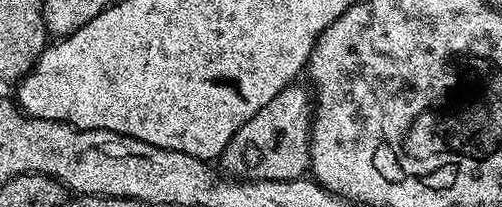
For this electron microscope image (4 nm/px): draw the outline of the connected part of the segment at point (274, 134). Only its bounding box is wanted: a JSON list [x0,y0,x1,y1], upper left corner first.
[219,86,315,181]

